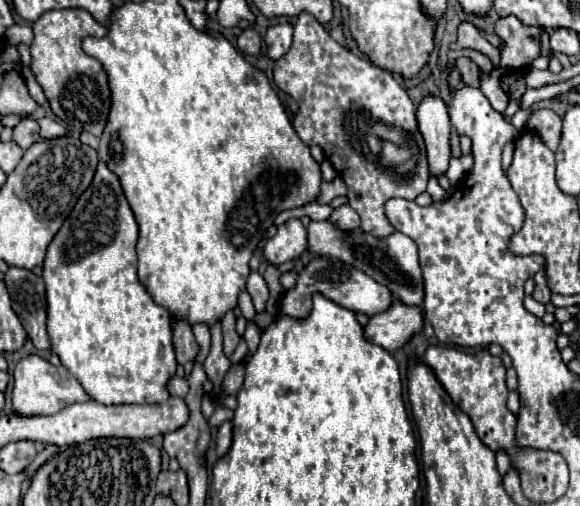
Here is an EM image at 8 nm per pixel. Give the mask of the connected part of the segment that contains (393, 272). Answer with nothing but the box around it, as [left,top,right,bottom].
[307,221,423,305]

